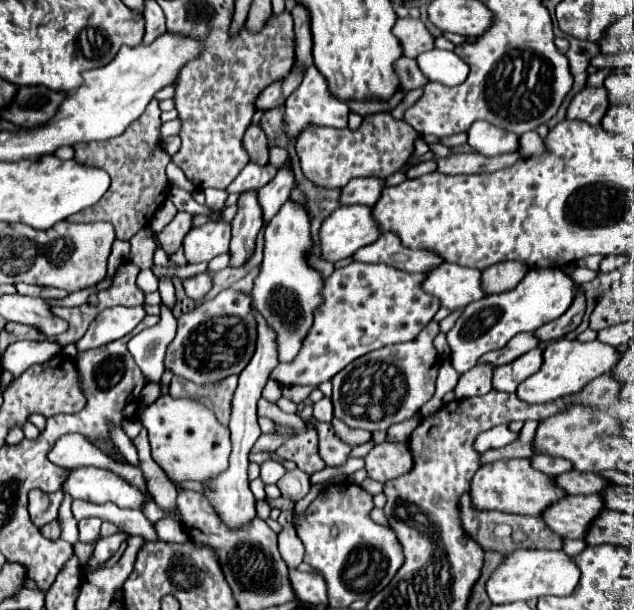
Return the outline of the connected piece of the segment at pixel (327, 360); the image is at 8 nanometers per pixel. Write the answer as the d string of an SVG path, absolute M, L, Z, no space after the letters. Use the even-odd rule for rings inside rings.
M351 262L343 268L337 268L323 282L323 290L321 290L323 304L319 304L319 310L315 310L315 322L307 332L307 338L303 338L303 346L299 354L291 362L279 362L269 378L279 382L281 386L319 386L321 382L331 380L349 362L357 360L359 356L365 356L371 350L413 340L421 332L421 328L427 326L427 322L435 316L435 312L441 306L437 298L421 290L421 280L423 280L423 274L409 274L409 272L391 268L387 264Z

